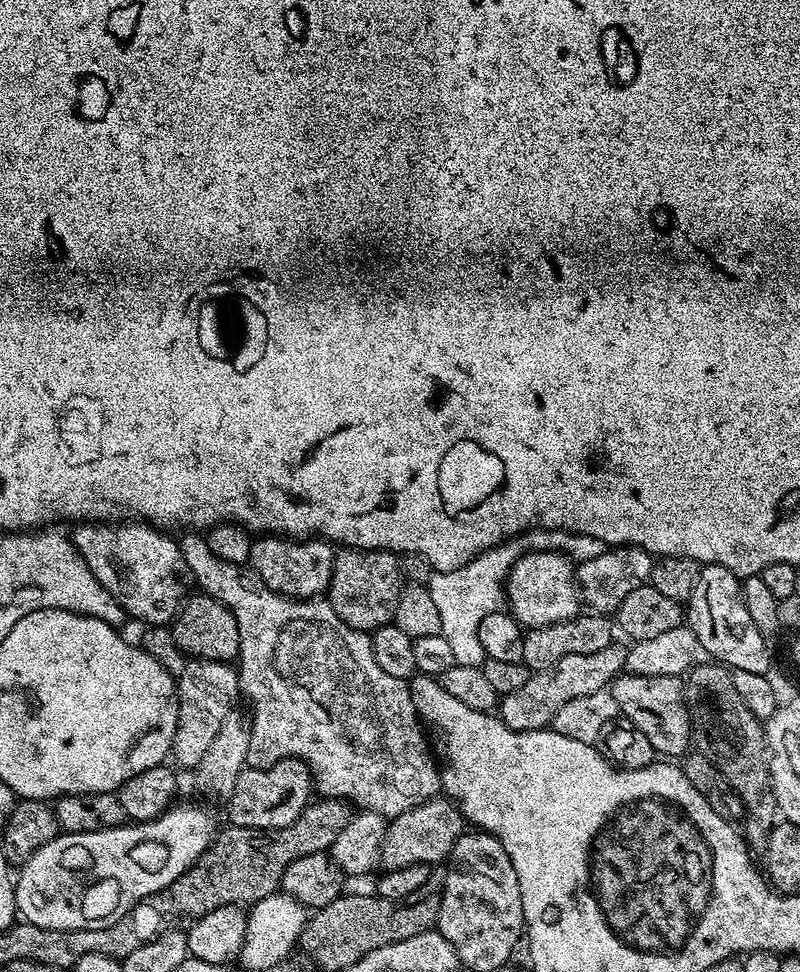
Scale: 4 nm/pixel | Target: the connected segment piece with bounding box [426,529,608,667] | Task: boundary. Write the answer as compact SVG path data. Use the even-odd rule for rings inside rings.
M529 530L510 540L505 540L496 548L491 548L466 562L453 572L433 571L428 579L427 590L430 598L434 598L434 606L438 606L438 618L442 620L440 635L450 642L450 650L454 653L457 664L462 666L481 667L486 657L482 644L478 642L478 626L482 626L482 618L486 614L501 611L502 589L508 579L508 571L526 552L561 552L575 563L598 558L607 552L608 545L600 538L580 535L577 532L557 530Z

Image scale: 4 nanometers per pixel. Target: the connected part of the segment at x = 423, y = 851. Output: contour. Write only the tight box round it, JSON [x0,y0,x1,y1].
[380,798,466,869]

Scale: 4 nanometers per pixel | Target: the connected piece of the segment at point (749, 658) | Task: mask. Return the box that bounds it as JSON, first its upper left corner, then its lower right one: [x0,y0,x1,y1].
[686,564,774,674]

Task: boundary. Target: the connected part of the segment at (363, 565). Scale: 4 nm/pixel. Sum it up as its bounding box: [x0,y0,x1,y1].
[326,547,402,633]

